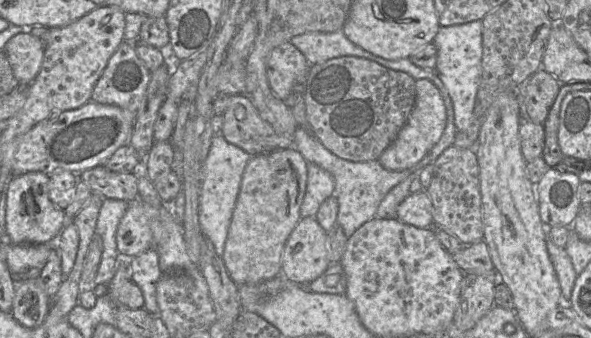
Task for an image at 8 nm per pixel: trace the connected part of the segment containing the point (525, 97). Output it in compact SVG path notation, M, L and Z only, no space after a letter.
M544 69L535 72L523 86L519 95L522 120L543 124L562 83Z

